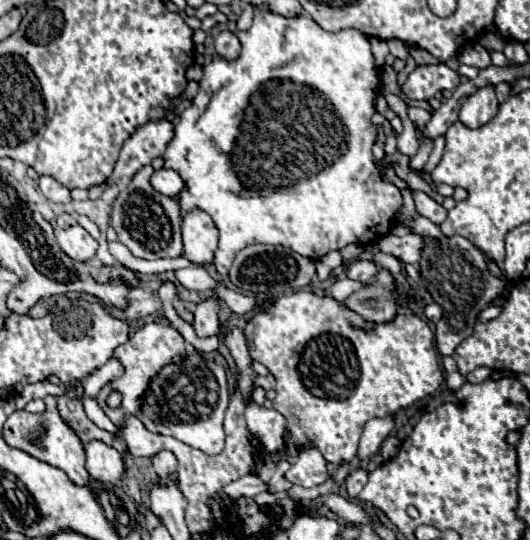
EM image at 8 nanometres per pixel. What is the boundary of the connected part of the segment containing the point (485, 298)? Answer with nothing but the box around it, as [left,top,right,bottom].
[419,237,507,355]

